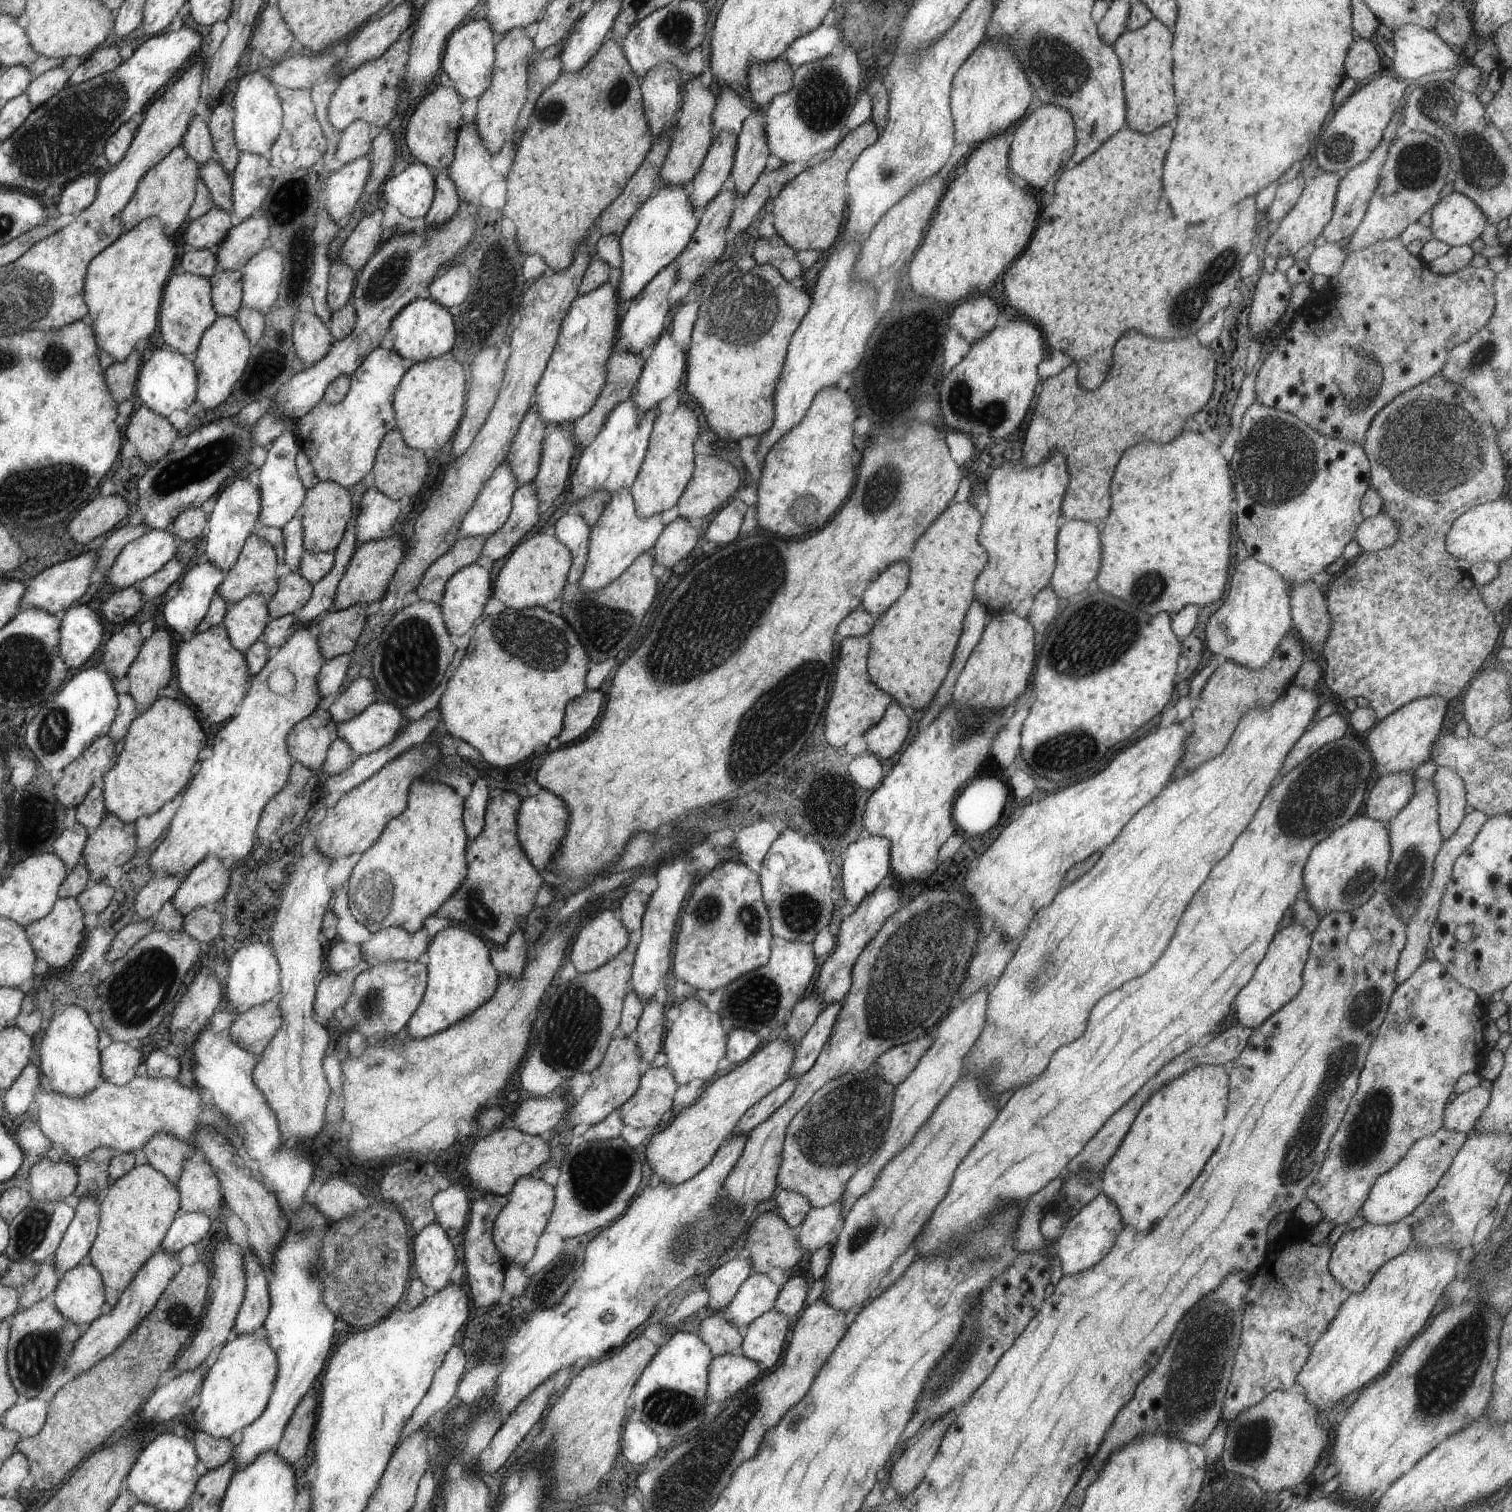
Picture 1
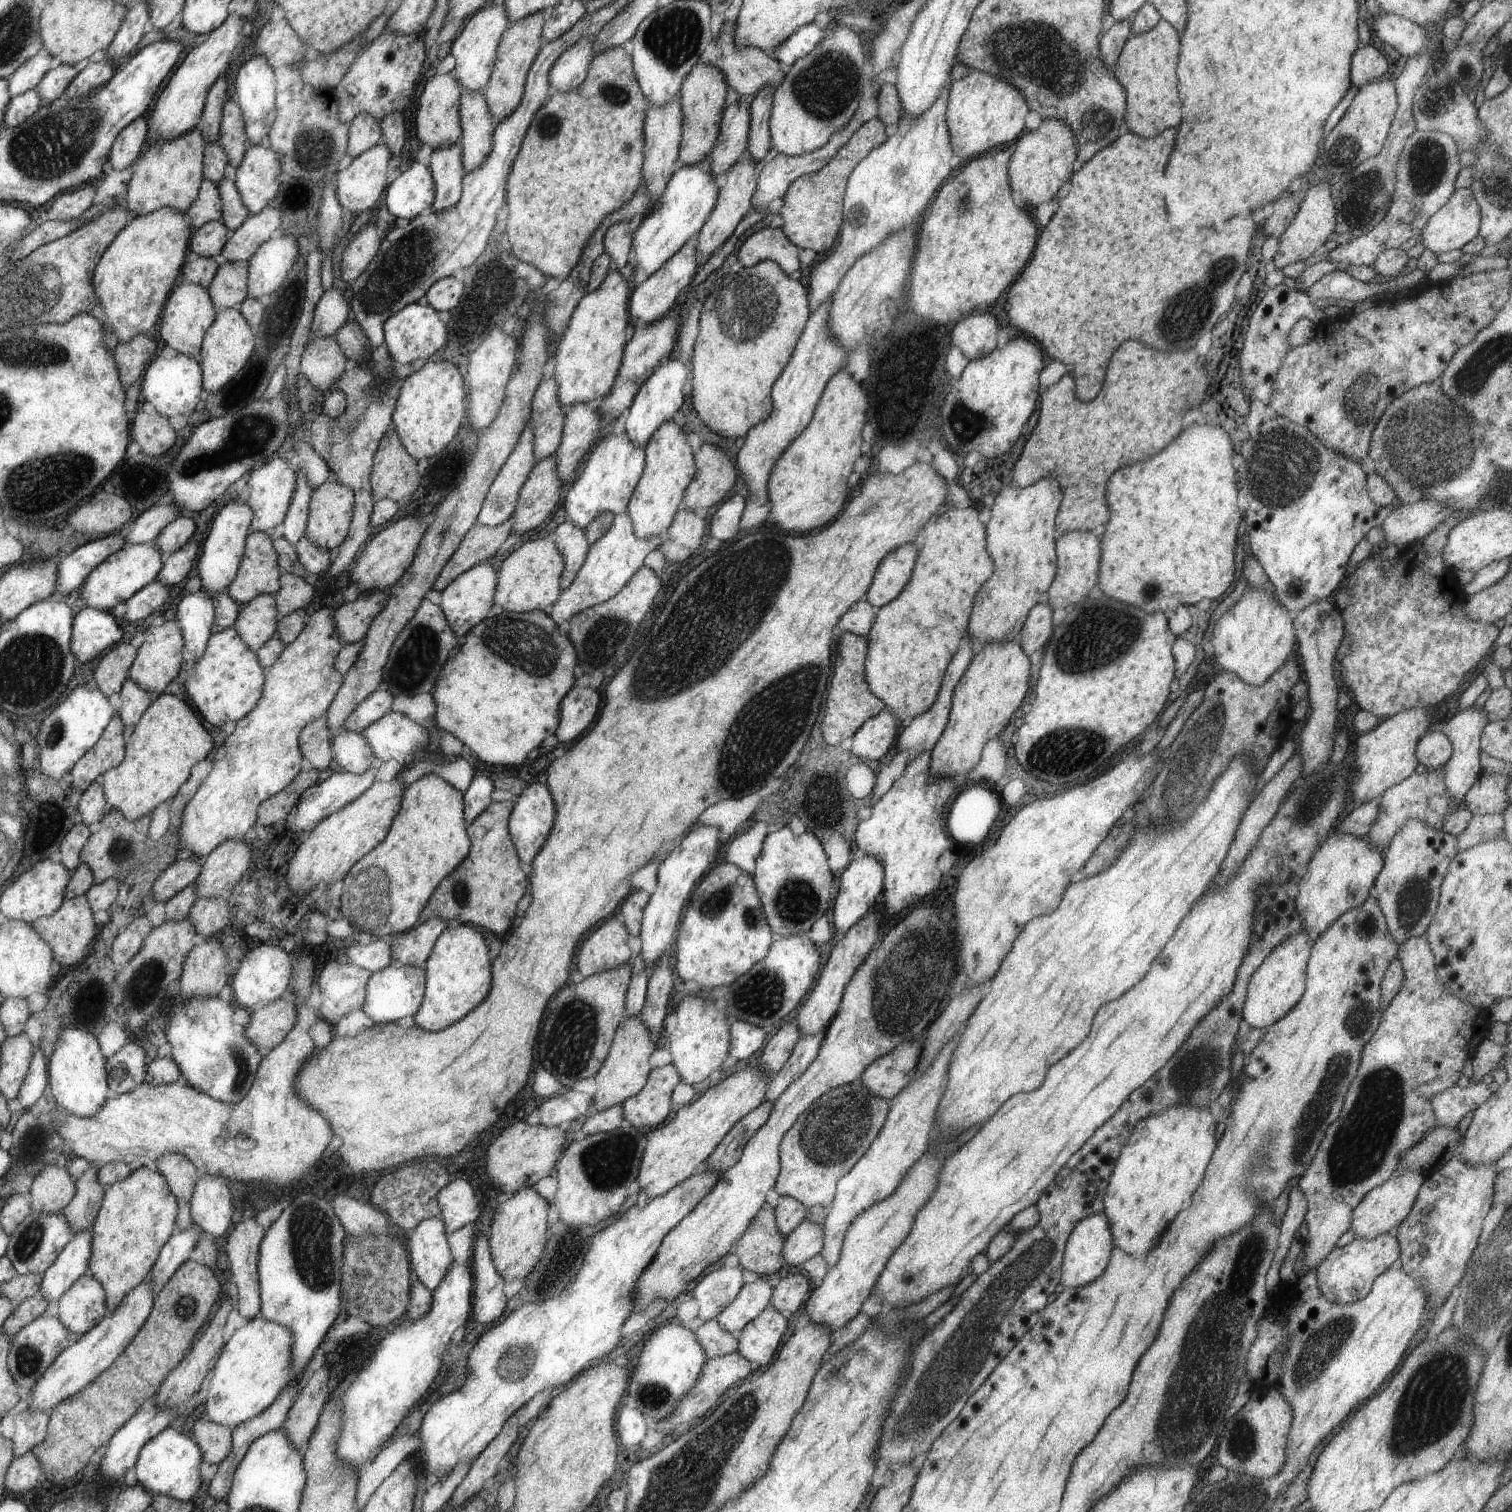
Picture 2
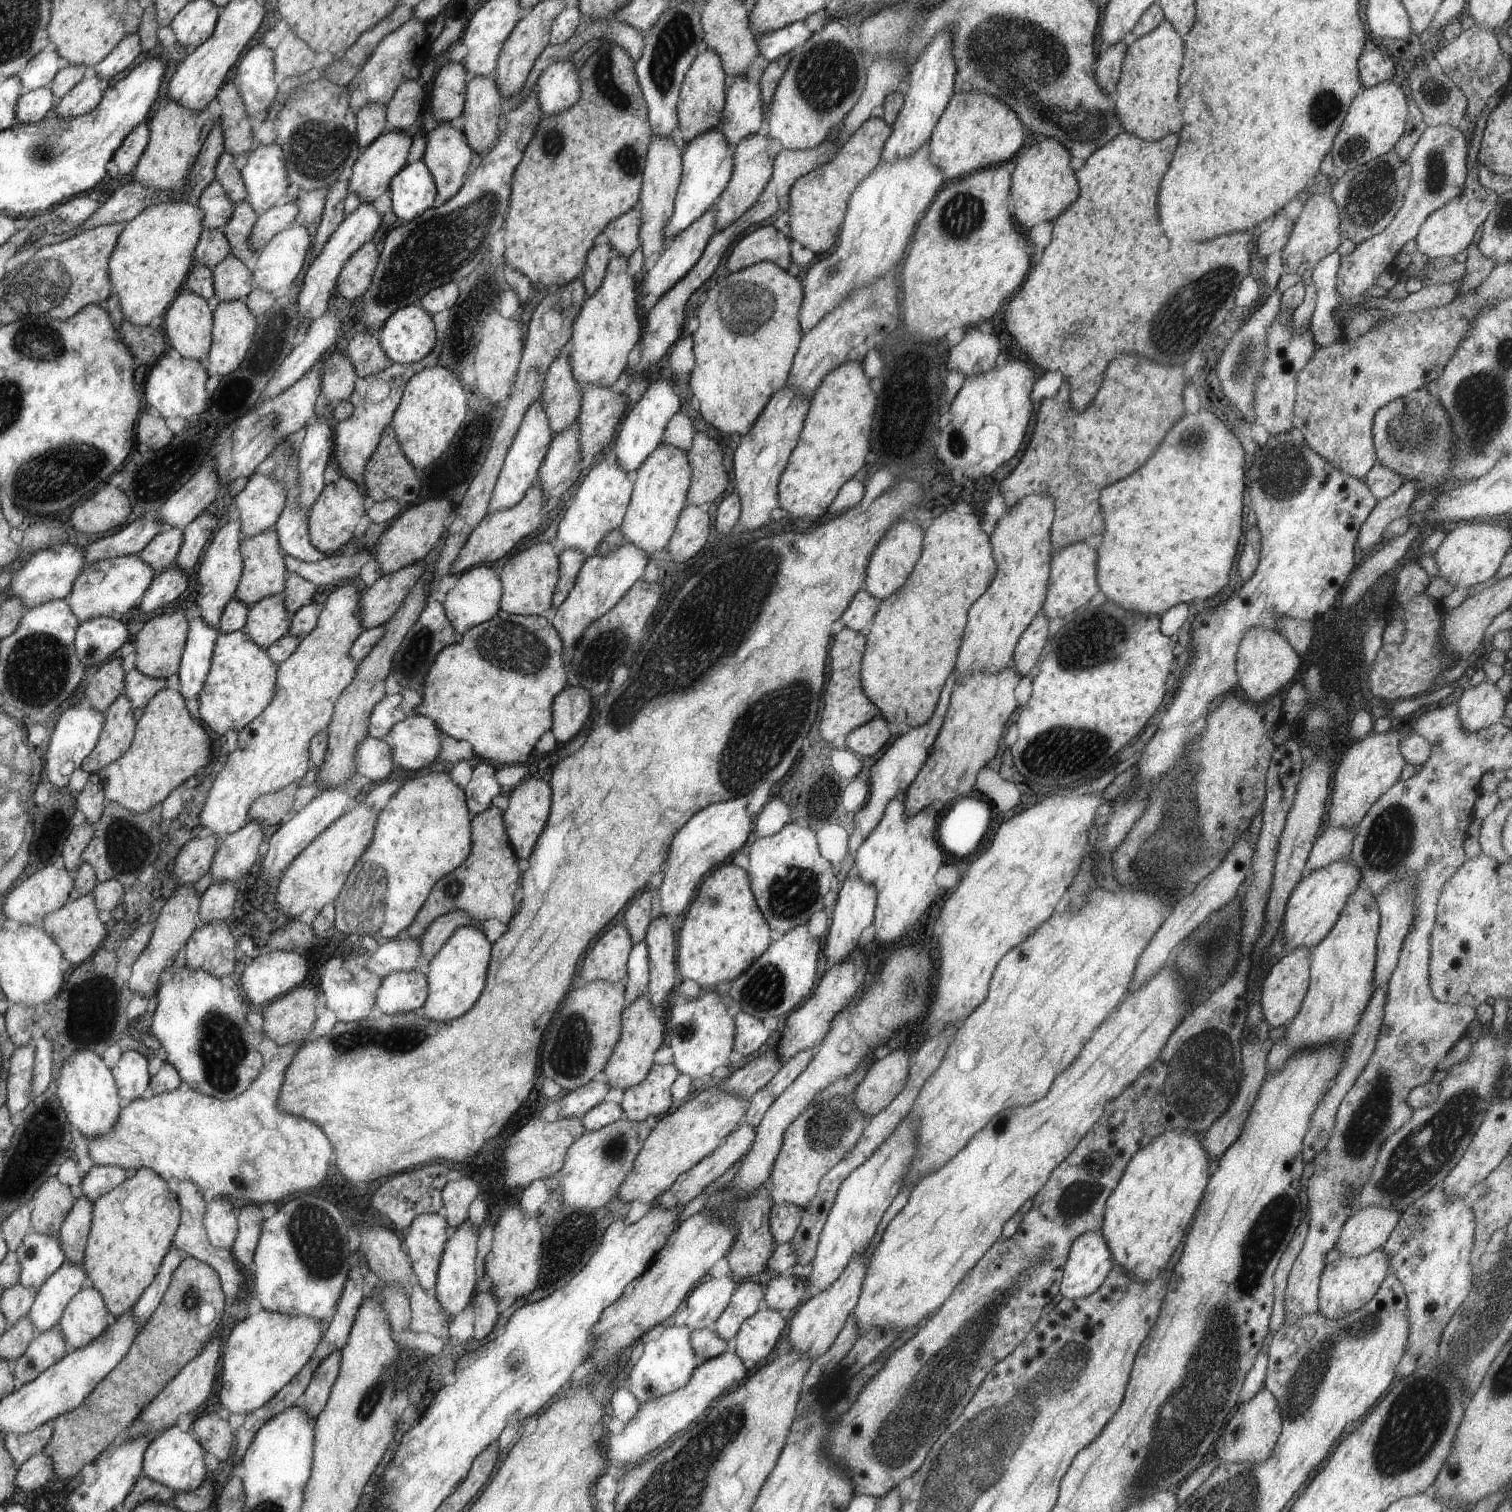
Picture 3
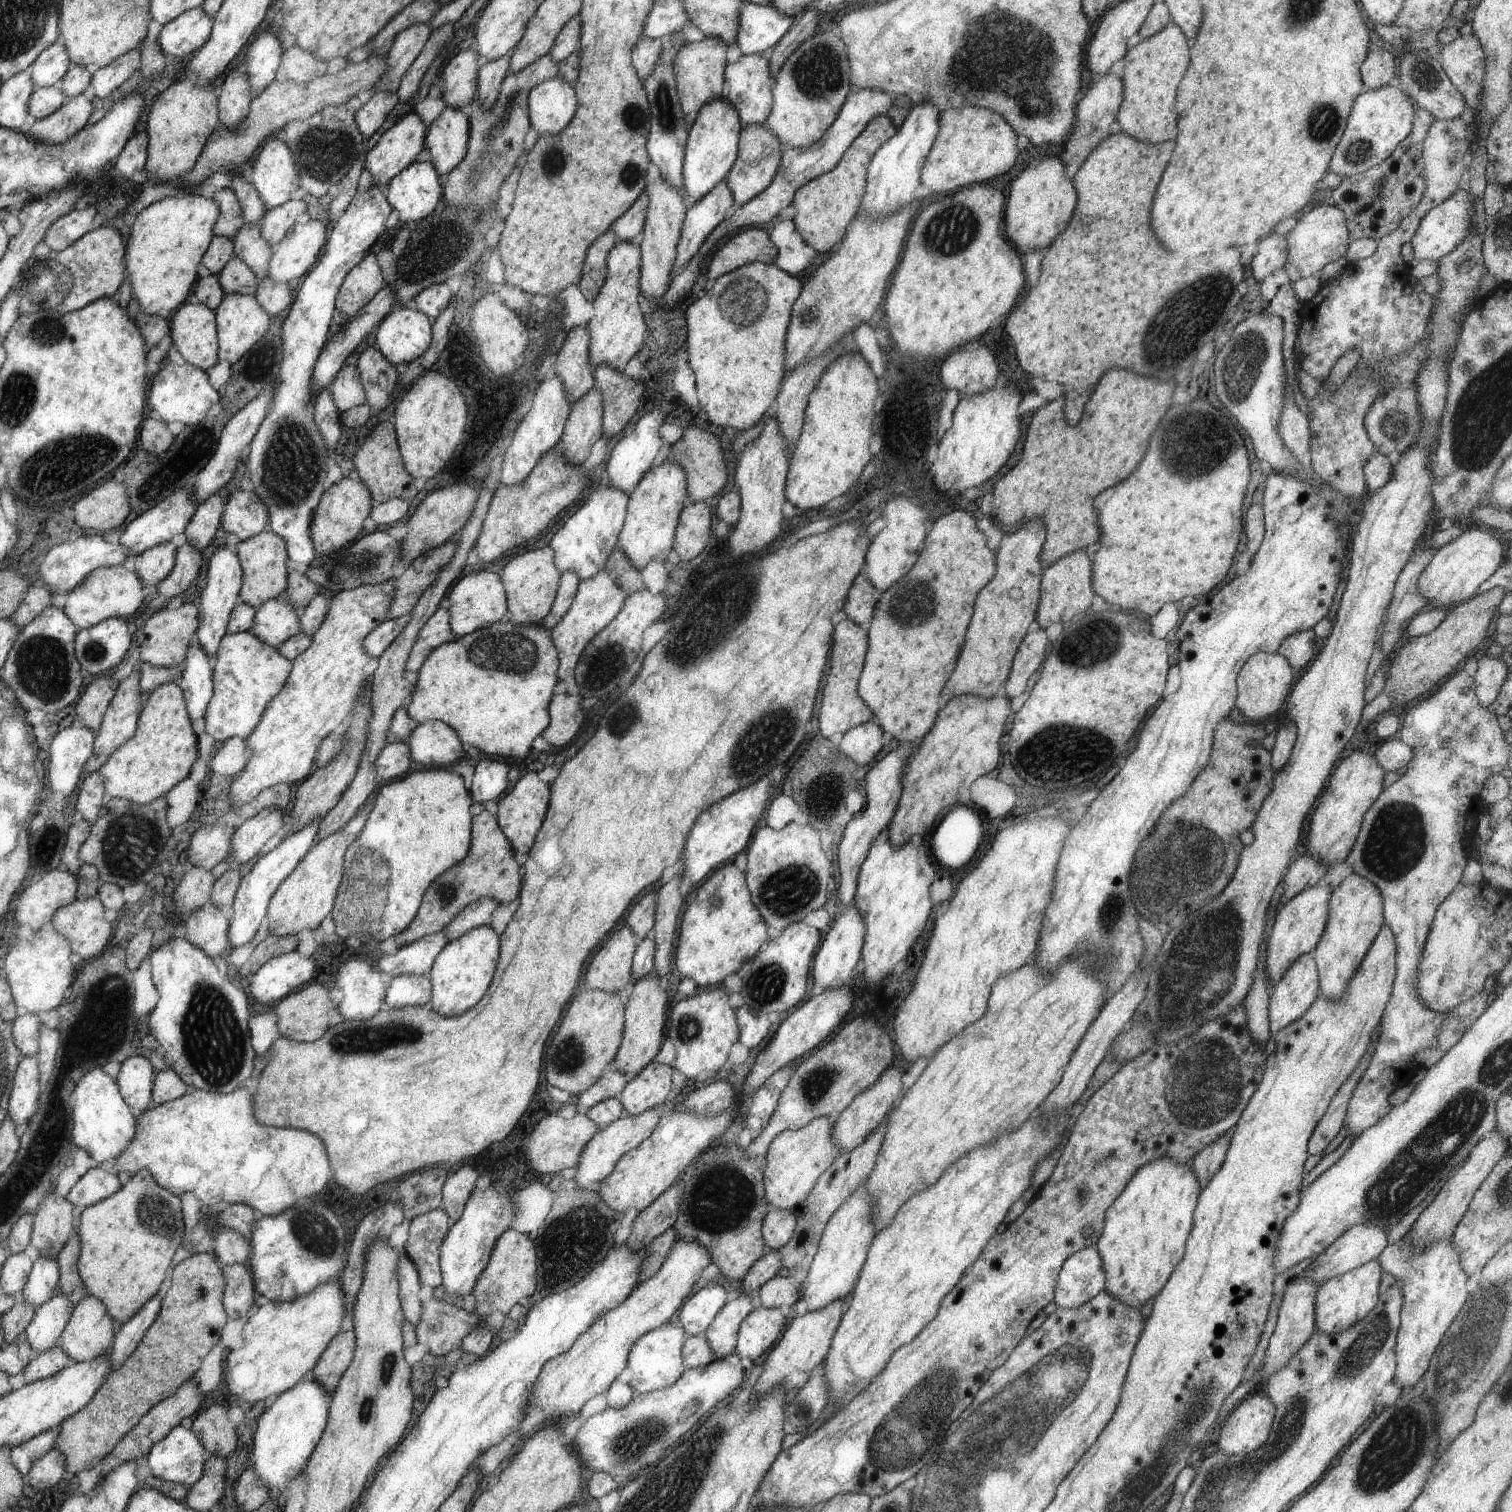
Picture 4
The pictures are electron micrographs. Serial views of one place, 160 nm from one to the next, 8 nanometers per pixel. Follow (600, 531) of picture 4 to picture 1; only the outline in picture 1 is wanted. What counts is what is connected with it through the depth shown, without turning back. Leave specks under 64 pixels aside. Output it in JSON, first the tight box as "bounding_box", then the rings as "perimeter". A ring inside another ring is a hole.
{"bounding_box":[570,399,660,500],"perimeter":[[[632,399],[615,406],[598,436],[581,452],[578,464],[575,464],[570,490],[576,500],[589,497],[594,491],[614,494],[622,489],[631,490],[648,454],[649,439],[652,438],[653,424],[658,412],[660,410],[656,408],[640,416],[636,402]]]}

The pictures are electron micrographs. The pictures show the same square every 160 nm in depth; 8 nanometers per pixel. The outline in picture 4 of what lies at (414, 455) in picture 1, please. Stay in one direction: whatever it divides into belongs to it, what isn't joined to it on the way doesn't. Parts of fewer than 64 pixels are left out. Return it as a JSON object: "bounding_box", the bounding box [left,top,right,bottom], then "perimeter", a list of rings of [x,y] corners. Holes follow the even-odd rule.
{"bounding_box":[352,420,418,505],"perimeter":[[[388,420],[379,422],[376,428],[369,432],[365,438],[362,438],[358,449],[354,453],[352,462],[355,466],[355,472],[360,476],[360,480],[368,485],[376,505],[388,502],[393,498],[412,501],[412,498],[418,494],[414,484],[412,484],[412,476],[408,474],[403,465],[399,451],[397,429]]]}

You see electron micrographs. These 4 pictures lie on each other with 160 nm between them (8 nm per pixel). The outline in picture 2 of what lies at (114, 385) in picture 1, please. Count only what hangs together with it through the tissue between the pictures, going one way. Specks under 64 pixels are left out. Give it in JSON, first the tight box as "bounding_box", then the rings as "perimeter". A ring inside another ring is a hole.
{"bounding_box":[114,334,158,388],"perimeter":[[[153,334],[134,336],[130,342],[119,342],[114,352],[121,384],[126,388],[133,385],[146,371],[154,359],[158,344]]]}

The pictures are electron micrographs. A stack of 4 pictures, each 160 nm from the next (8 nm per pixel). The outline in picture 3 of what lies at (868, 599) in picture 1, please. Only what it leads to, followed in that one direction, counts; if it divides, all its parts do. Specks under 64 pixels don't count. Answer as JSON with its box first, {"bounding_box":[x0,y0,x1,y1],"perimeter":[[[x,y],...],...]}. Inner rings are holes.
{"bounding_box":[863,517,925,599],"perimeter":[[[902,517],[902,520],[895,522],[878,541],[866,567],[865,582],[863,590],[868,591],[872,596],[879,599],[886,598],[900,590],[906,582],[906,578],[912,574],[914,564],[918,562],[923,549],[923,538],[925,532],[922,528],[910,520]]]}

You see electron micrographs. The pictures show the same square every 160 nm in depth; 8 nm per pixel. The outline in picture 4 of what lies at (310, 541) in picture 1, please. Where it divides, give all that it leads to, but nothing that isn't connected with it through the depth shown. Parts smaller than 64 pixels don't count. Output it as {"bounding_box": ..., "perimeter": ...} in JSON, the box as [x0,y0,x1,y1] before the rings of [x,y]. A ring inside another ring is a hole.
{"bounding_box":[312,476,373,557],"perimeter":[[[349,476],[329,486],[322,495],[313,518],[312,537],[317,553],[330,557],[338,554],[338,550],[342,550],[344,546],[352,545],[362,532],[362,522],[368,518],[370,510],[373,510],[372,499],[368,485],[356,482]]]}

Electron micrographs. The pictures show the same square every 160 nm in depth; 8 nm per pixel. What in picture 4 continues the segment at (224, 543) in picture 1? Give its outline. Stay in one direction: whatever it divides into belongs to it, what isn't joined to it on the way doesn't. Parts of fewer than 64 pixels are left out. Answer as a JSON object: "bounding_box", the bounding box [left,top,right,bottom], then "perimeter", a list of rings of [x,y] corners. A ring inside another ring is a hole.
{"bounding_box":[197,546,244,660],"perimeter":[[[221,546],[216,550],[210,562],[208,562],[208,584],[200,596],[200,626],[197,628],[198,645],[202,647],[211,660],[215,660],[221,640],[229,634],[229,618],[234,607],[237,606],[238,596],[241,588],[244,586],[244,569],[241,567],[241,561],[238,556],[227,548]]]}

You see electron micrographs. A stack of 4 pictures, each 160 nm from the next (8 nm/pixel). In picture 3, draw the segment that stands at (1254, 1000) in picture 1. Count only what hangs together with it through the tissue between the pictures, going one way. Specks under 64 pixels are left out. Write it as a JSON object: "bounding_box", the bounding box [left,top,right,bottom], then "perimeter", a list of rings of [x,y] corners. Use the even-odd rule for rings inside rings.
{"bounding_box":[1261,947,1313,1027],"perimeter":[[[1296,947],[1283,957],[1267,972],[1261,988],[1261,1007],[1263,1015],[1272,1027],[1287,1025],[1301,1009],[1305,994],[1310,986],[1310,957],[1313,949]]]}

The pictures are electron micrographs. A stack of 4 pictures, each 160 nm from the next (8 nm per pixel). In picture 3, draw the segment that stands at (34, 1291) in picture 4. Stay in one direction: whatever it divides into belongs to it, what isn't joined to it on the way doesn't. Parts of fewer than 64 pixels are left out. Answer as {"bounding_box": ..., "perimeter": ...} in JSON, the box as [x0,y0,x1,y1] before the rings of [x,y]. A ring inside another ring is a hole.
{"bounding_box":[15,1231,66,1290],"perimeter":[[[30,1231],[15,1250],[21,1266],[19,1283],[36,1290],[52,1276],[66,1260],[60,1237]]]}

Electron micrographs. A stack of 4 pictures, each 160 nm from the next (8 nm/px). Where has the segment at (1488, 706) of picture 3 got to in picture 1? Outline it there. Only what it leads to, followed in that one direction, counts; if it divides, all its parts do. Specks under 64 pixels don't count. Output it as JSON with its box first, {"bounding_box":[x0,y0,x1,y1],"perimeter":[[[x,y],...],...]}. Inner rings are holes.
{"bounding_box":[1431,767,1468,840],"perimeter":[[[1439,767],[1431,781],[1437,789],[1439,827],[1446,840],[1456,832],[1468,813],[1465,784],[1463,778],[1452,767]]]}

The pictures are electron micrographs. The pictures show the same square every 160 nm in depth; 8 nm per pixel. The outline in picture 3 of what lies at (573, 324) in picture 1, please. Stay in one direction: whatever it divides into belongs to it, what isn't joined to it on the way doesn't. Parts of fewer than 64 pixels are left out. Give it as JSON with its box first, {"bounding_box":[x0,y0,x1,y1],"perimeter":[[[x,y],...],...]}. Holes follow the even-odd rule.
{"bounding_box":[567,244,643,386],"perimeter":[[[595,244],[587,256],[585,270],[580,276],[587,299],[577,314],[573,335],[567,346],[573,375],[579,386],[612,386],[626,370],[628,354],[636,344],[640,344],[643,332],[638,318],[638,292],[632,276],[626,272],[626,266],[628,258],[614,253],[611,244]]]}

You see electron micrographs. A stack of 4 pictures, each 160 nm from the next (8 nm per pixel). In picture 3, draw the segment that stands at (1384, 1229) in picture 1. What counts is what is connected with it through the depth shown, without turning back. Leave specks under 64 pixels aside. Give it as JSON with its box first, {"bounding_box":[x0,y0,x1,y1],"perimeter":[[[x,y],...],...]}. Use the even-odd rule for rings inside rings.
{"bounding_box":[1318,1248,1389,1320],"perimeter":[[[1383,1248],[1358,1258],[1348,1258],[1342,1255],[1326,1265],[1321,1272],[1318,1313],[1325,1316],[1326,1319],[1340,1320],[1360,1310],[1374,1298],[1382,1281],[1389,1274],[1389,1260]]]}

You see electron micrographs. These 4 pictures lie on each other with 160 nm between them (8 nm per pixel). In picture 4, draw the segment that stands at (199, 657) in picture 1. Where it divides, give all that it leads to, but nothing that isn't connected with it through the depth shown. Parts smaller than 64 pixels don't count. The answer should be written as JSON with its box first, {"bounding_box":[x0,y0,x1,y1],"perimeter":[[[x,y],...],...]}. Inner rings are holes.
{"bounding_box":[205,631,293,742],"perimeter":[[[250,631],[229,633],[221,640],[213,663],[213,698],[205,712],[205,731],[216,742],[233,737],[246,740],[261,722],[266,707],[281,692],[293,670],[293,661]]]}

